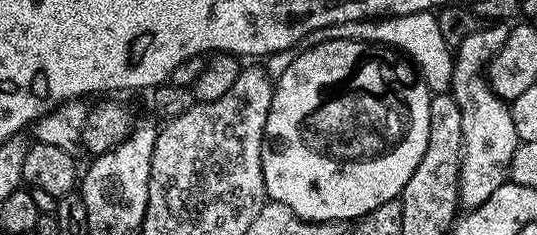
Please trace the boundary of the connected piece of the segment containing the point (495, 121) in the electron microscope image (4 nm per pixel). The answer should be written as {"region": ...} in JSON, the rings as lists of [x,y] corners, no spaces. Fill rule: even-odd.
{"region":[[[487,23],[473,31],[465,43],[457,47],[453,60],[453,79],[450,94],[457,99],[461,107],[461,131],[463,132],[463,158],[459,172],[459,204],[474,207],[485,203],[497,187],[505,184],[509,177],[511,160],[521,144],[517,127],[513,127],[513,115],[508,102],[502,101],[491,86],[483,72],[488,60],[495,56],[511,33],[507,23]]]}

